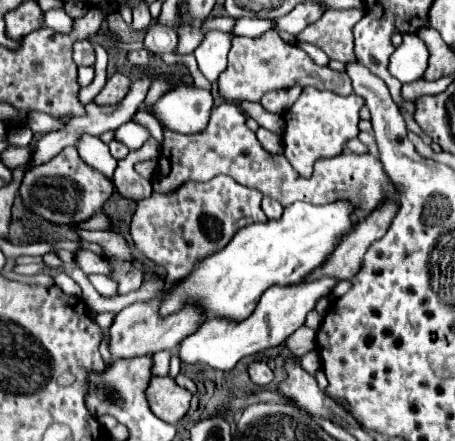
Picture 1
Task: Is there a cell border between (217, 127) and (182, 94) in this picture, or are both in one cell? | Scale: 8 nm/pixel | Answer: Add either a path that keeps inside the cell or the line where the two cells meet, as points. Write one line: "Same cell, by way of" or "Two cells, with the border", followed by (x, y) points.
Two cells, with the border (163, 127), (169, 128), (174, 132), (179, 132), (180, 134), (197, 134), (198, 132), (203, 132), (204, 128), (208, 125), (211, 109), (216, 104)

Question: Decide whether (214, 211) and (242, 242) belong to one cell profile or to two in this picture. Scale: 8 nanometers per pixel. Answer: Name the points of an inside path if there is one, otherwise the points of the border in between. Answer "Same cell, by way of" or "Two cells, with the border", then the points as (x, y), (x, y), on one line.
Two cells, with the border (215, 253), (225, 248), (225, 245), (228, 245), (229, 241), (232, 241), (232, 238), (242, 228), (255, 223), (262, 223)

